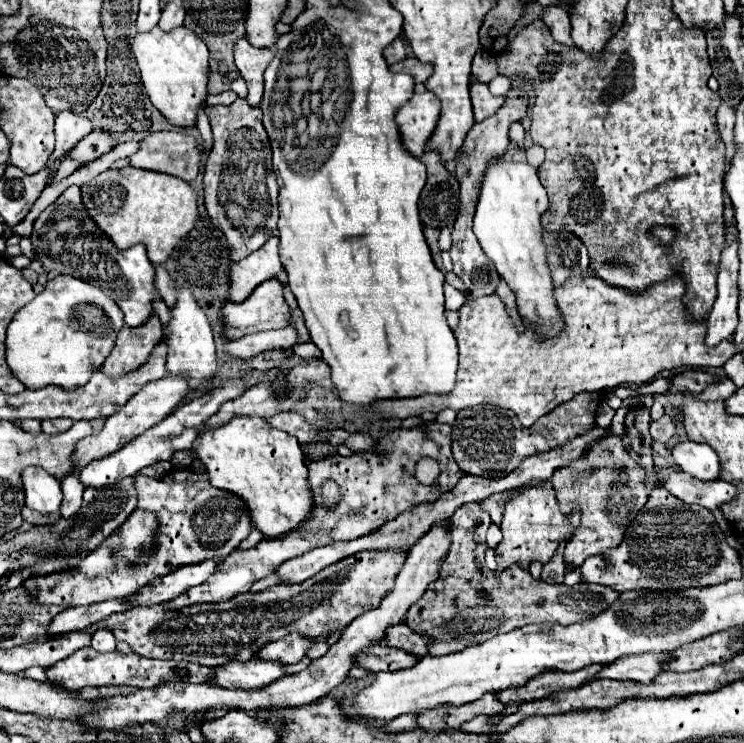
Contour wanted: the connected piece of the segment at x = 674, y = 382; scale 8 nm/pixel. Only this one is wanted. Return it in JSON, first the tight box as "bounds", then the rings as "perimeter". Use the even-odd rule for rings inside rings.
{"bounds":[669,372,727,394],"perimeter":[[[681,372],[677,376],[671,378],[671,386],[669,386],[669,394],[685,394],[685,392],[691,392],[691,394],[699,394],[705,386],[713,384],[715,380],[723,380],[727,376],[713,376],[713,374],[707,374],[707,372]]]}

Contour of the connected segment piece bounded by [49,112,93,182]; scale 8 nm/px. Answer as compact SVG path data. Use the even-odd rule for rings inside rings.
M63 112L55 118L55 136L57 136L57 144L55 150L49 158L49 182L53 180L53 176L57 174L57 166L59 162L71 152L71 148L75 148L75 144L79 144L79 140L83 140L83 136L87 136L91 132L91 122L83 116L83 114L73 114L73 112Z

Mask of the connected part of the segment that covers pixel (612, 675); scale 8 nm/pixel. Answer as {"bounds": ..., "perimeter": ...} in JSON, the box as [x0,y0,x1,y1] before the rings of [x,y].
{"bounds":[591,652,665,684],"perimeter":[[[653,652],[639,654],[639,656],[623,656],[613,664],[603,666],[599,676],[593,676],[591,680],[609,678],[609,680],[633,680],[633,682],[647,684],[661,672],[663,656],[665,654],[653,654]]]}

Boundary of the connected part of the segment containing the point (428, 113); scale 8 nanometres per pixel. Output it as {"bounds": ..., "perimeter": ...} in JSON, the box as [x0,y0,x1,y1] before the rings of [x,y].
{"bounds":[395,92,441,158],"perimeter":[[[433,92],[413,94],[413,98],[395,112],[395,124],[401,132],[401,140],[411,156],[419,158],[425,152],[427,140],[431,138],[439,120],[441,102]]]}

